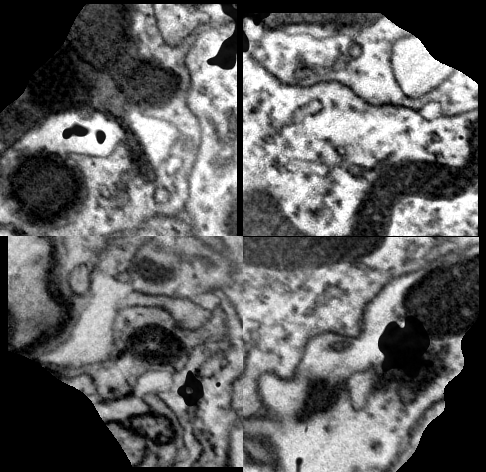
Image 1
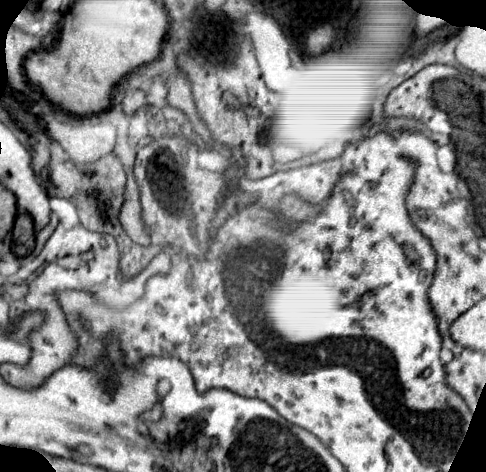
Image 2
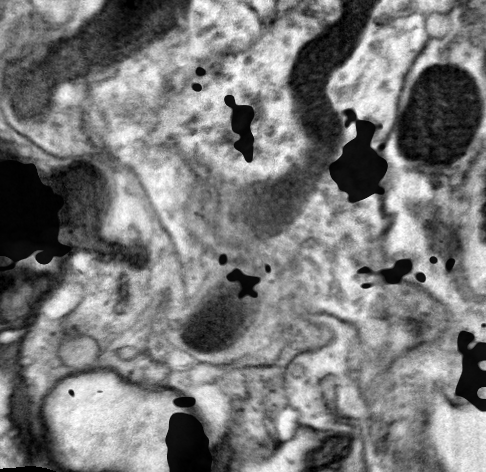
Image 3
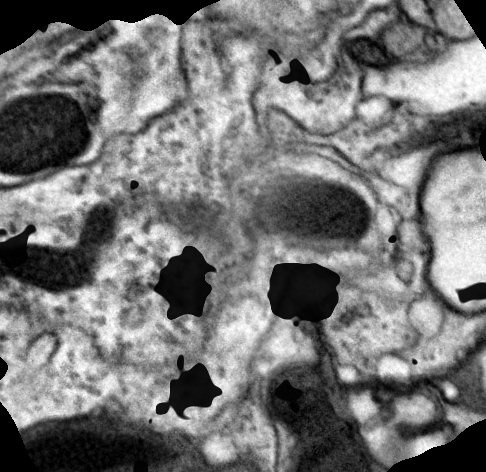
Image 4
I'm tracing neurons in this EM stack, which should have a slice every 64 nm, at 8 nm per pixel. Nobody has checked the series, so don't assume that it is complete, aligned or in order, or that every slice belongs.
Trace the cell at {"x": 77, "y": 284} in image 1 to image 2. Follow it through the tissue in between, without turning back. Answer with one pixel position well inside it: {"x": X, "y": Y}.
{"x": 130, "y": 103}

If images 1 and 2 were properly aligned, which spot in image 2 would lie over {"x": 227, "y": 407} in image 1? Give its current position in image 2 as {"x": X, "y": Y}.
{"x": 67, "y": 290}

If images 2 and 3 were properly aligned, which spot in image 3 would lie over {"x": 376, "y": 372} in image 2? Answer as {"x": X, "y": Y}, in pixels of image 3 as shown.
{"x": 322, "y": 57}

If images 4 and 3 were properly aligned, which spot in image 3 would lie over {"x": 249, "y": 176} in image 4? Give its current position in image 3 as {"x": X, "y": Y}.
{"x": 286, "y": 278}

